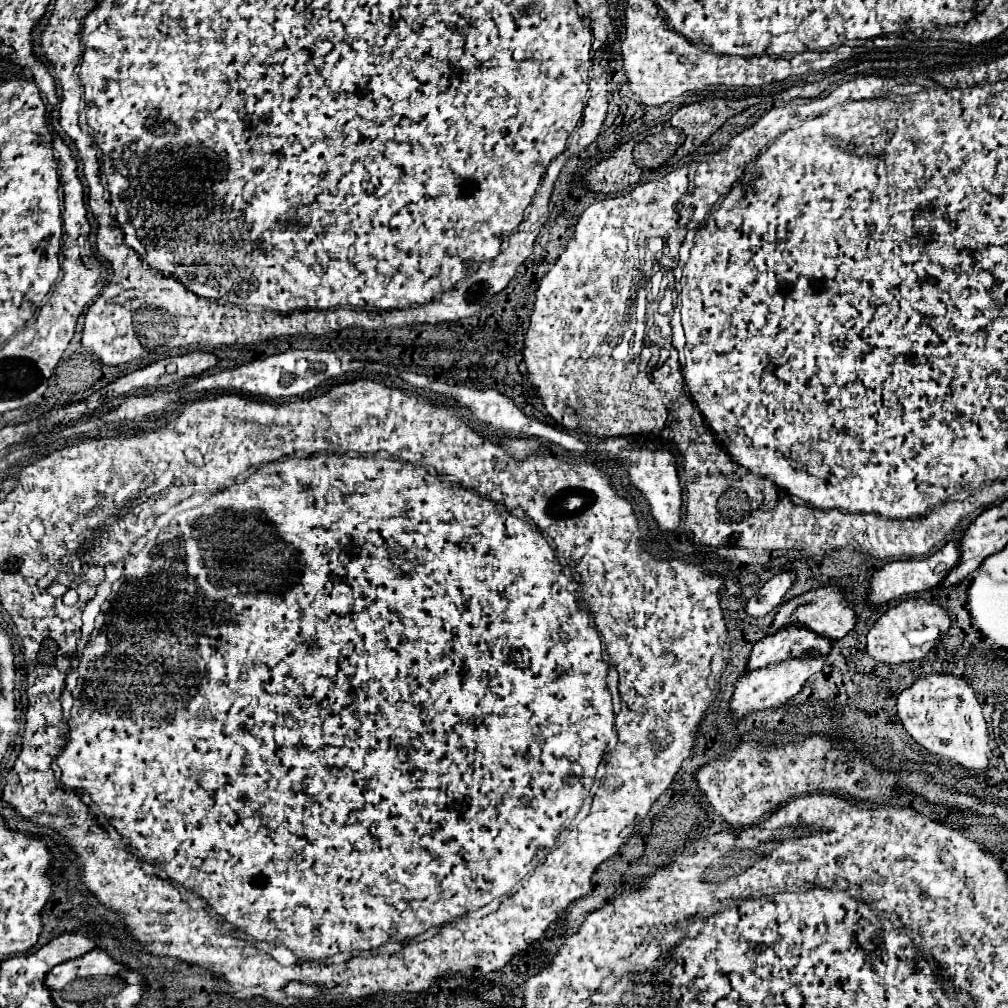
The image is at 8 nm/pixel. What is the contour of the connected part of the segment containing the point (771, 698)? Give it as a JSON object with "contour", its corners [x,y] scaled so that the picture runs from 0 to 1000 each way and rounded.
{"contour":[[[802,647],[798,653],[784,653],[772,659],[762,659],[760,663],[752,663],[752,665],[744,665],[742,669],[738,669],[732,679],[730,679],[730,687],[724,694],[724,704],[728,706],[728,710],[738,710],[746,704],[754,704],[754,702],[770,702],[776,700],[782,692],[790,690],[798,677],[813,667],[817,663],[817,651],[813,647]]]}

